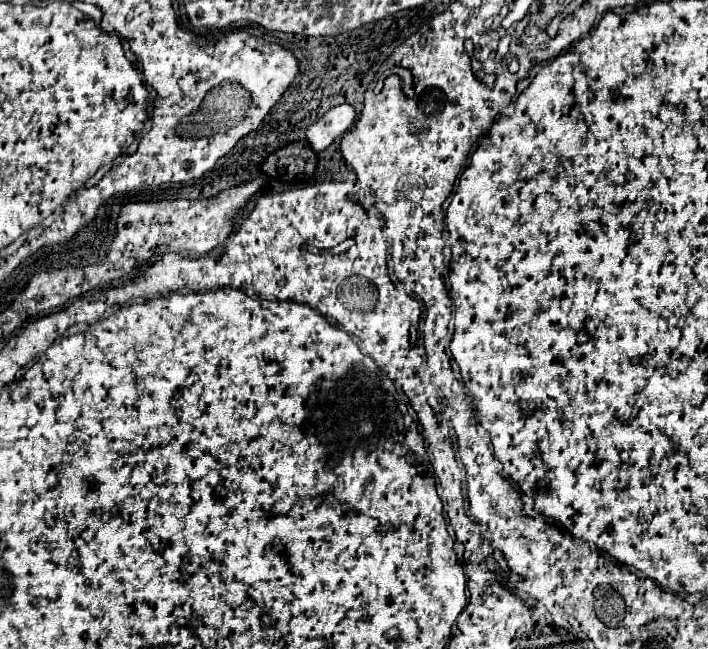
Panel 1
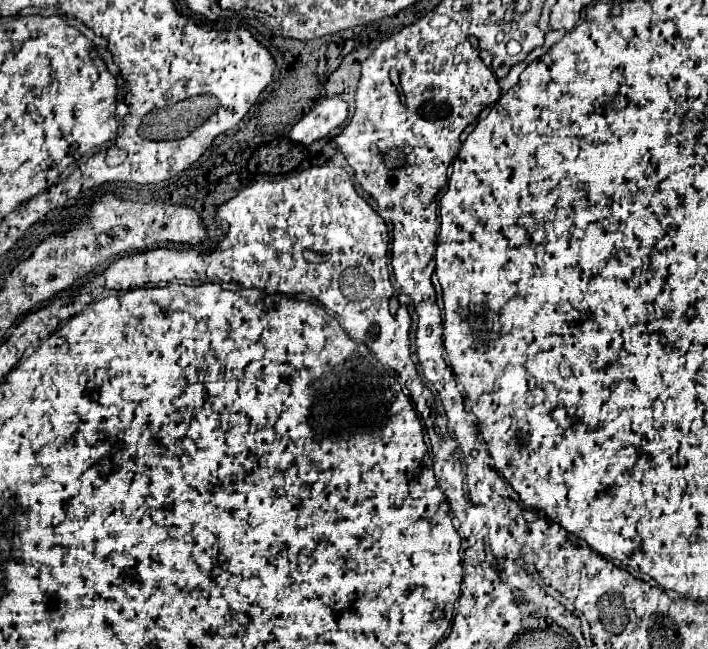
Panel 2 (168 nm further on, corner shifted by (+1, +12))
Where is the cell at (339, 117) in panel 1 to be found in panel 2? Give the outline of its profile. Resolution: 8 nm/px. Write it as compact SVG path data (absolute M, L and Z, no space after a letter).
M339 96L321 100L307 116L303 116L289 132L293 142L301 142L309 146L311 142L325 138L331 130L339 128L347 120L347 102Z

